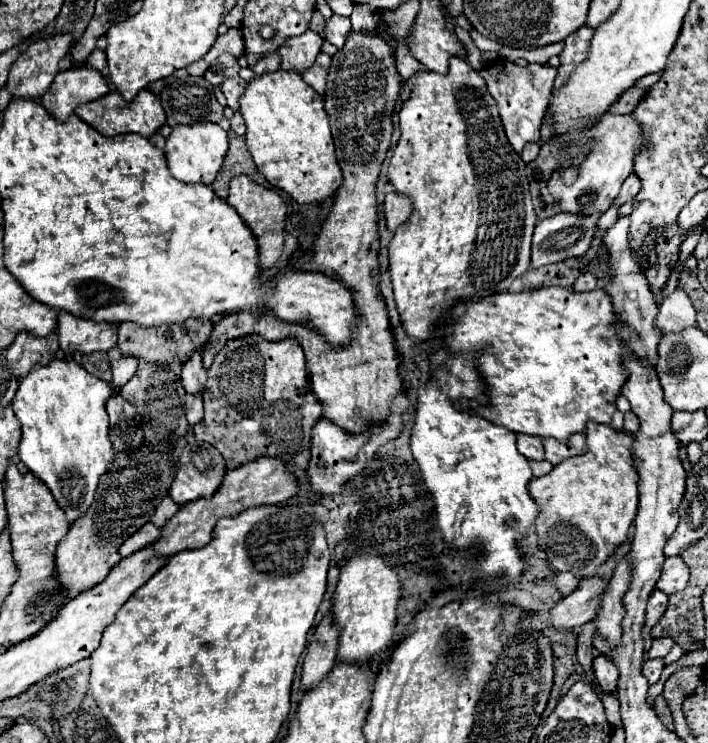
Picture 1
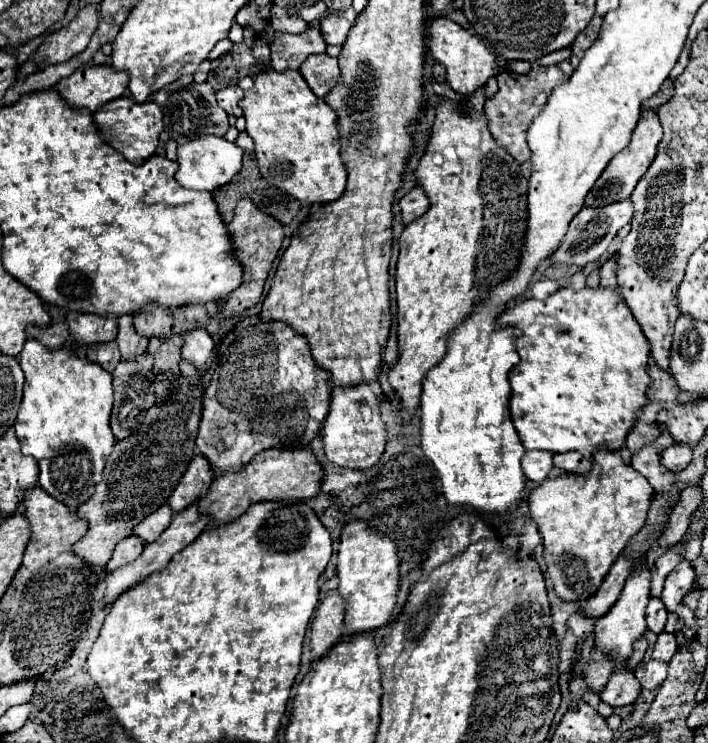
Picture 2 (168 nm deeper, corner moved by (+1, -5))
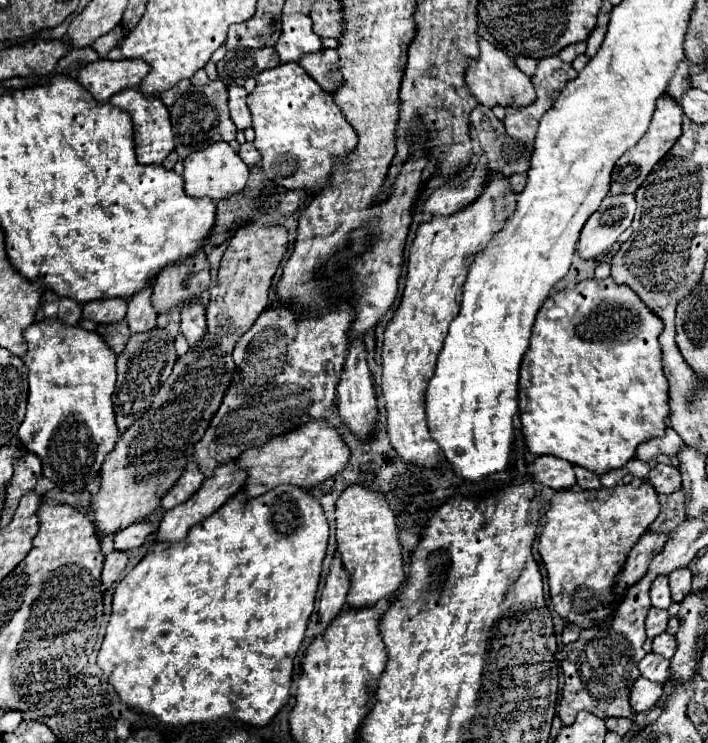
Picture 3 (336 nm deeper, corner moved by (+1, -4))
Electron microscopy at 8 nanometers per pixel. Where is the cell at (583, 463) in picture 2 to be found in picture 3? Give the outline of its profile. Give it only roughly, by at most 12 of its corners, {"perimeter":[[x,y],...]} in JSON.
{"perimeter":[[575,466],[577,484],[583,490],[599,490],[601,478]]}

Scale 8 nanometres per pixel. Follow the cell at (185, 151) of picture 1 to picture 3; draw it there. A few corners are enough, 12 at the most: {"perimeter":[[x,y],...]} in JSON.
{"perimeter":[[227,142],[185,158],[185,192],[243,192],[249,168]]}

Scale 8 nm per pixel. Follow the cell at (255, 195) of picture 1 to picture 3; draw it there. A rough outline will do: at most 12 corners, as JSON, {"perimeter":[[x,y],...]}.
{"perimeter":[[281,226],[227,246],[207,332],[121,434],[91,498],[103,536],[159,508],[271,304]]}

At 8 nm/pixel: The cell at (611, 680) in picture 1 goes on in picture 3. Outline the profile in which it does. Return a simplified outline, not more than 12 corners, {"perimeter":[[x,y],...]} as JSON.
{"perimeter":[[639,678],[631,688],[631,706],[645,712],[663,696],[665,684]]}

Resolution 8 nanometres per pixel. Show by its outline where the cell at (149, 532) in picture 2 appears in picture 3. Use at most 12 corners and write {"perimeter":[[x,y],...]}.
{"perimeter":[[137,522],[115,534],[115,550],[139,548],[153,526]]}

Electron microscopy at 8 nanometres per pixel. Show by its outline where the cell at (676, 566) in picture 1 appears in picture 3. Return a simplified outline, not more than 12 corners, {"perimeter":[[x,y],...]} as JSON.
{"perimeter":[[691,570],[669,574],[671,598],[681,602],[691,592]]}

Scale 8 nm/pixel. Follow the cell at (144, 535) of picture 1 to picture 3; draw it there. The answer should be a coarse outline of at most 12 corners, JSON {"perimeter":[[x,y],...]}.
{"perimeter":[[127,552],[105,556],[101,582],[105,588],[121,576],[129,560]]}

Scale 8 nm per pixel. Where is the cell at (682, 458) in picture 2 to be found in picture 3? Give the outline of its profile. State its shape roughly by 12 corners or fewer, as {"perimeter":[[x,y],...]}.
{"perimeter":[[657,464],[649,482],[657,494],[681,488],[681,474],[669,464]]}

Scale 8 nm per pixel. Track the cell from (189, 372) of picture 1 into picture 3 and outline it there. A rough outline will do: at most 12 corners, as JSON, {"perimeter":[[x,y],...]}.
{"perimeter":[[189,300],[181,310],[181,332],[195,346],[207,332],[205,306]]}

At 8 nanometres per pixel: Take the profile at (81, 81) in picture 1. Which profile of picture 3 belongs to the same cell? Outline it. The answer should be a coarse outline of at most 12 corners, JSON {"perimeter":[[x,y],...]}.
{"perimeter":[[97,60],[77,80],[97,102],[139,86],[145,60]]}

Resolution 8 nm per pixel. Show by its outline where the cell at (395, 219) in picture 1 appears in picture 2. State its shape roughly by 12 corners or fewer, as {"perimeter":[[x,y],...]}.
{"perimeter":[[415,187],[401,197],[403,223],[427,211],[429,199]]}

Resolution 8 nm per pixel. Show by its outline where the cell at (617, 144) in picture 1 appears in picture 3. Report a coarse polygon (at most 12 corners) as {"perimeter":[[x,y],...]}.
{"perimeter":[[663,94],[647,134],[615,164],[611,194],[633,194],[679,140],[683,108]]}

